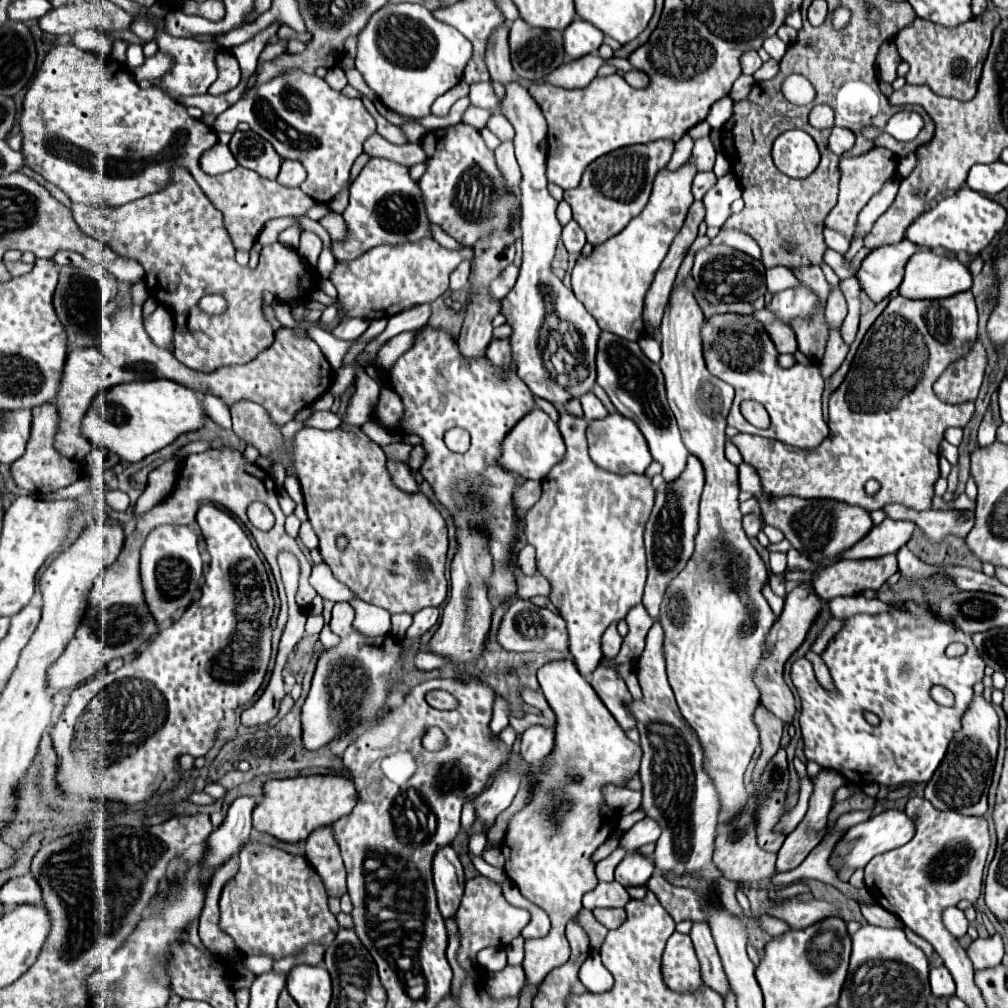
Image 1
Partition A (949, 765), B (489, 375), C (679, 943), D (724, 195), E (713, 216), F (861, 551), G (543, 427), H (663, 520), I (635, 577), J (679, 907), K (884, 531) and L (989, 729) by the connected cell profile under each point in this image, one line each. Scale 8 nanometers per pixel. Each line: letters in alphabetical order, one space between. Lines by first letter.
A L
B
C
D E
F K
G
H
I
J

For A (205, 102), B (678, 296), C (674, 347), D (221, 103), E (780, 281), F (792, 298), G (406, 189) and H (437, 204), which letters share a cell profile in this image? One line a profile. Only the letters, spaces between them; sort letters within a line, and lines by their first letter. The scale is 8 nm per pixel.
A D
B C
E
F
G
H

